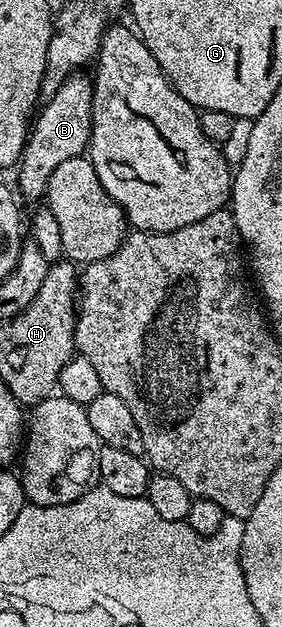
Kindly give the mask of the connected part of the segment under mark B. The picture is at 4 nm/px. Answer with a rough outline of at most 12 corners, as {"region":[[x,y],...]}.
{"region":[[68,76],[38,111],[17,163],[19,190],[91,145],[92,79]]}

